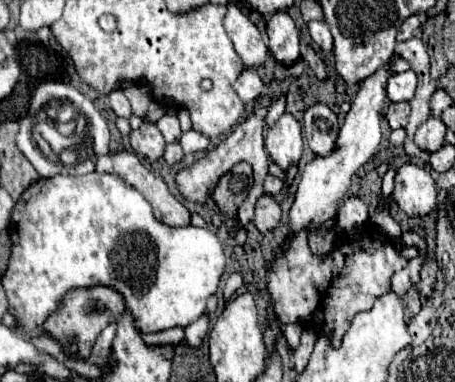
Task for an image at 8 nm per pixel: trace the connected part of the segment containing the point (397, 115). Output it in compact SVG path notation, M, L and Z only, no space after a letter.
M389 103L387 121L389 121L391 129L405 127L407 119L409 119L409 103Z

